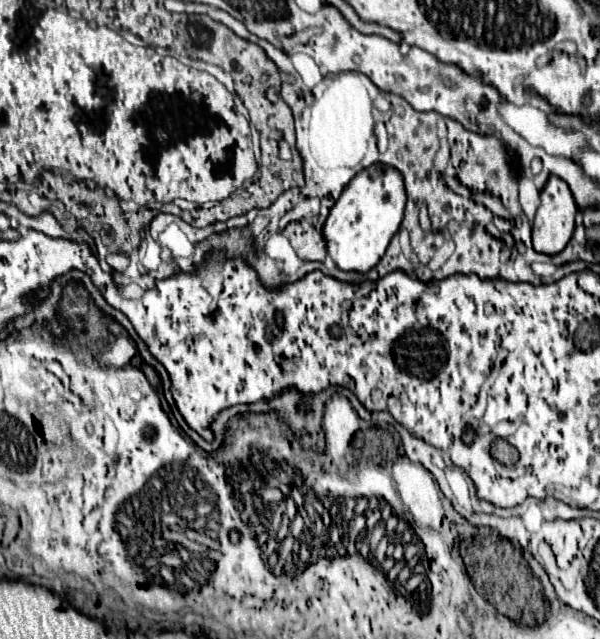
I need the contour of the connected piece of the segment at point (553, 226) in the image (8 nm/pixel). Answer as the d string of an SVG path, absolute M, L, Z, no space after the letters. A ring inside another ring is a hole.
M549 176L541 190L541 202L533 220L533 248L557 254L573 236L577 204L569 186L559 176Z

